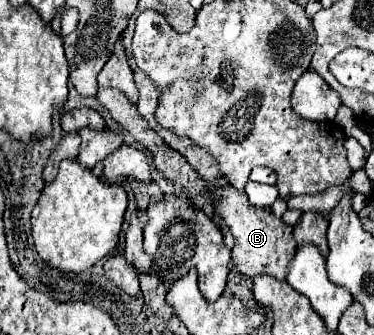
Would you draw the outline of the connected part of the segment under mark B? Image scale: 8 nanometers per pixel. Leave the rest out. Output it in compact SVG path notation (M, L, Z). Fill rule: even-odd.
M128 61L132 71L134 71L134 81L138 85L140 91L140 99L138 99L138 109L140 113L146 113L150 127L178 153L182 153L186 157L186 161L202 175L202 179L212 185L212 199L214 199L214 213L218 217L222 217L222 221L228 225L228 231L234 237L234 247L232 247L232 265L248 275L254 277L258 273L270 273L272 277L280 277L286 279L286 265L290 263L290 257L294 257L294 249L296 249L296 241L292 237L292 227L286 225L282 219L274 217L271 208L254 207L248 203L248 197L244 191L236 189L234 185L230 185L228 181L224 181L224 175L218 169L218 161L202 147L194 145L188 137L176 135L168 129L164 129L156 119L154 119L154 111L158 107L158 95L156 95L156 85L152 83L150 77L146 77L146 73L142 73L136 65L136 61Z

